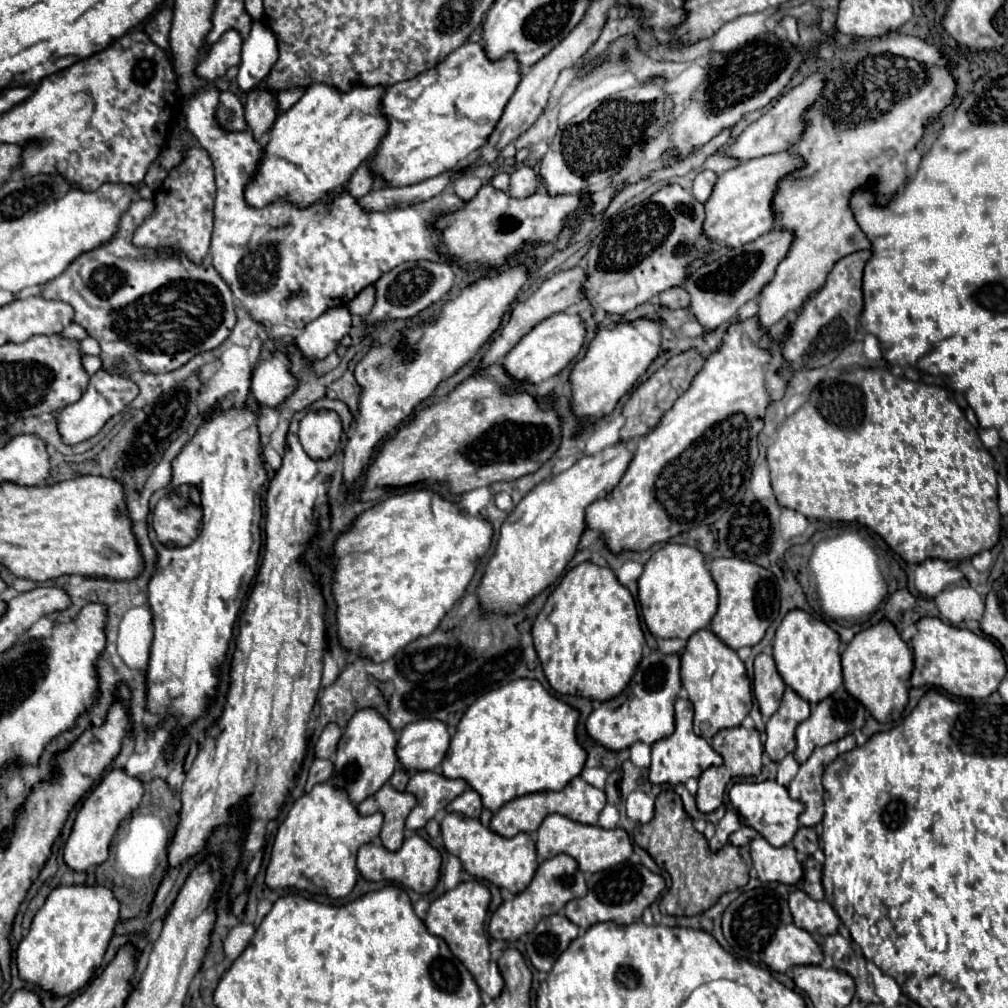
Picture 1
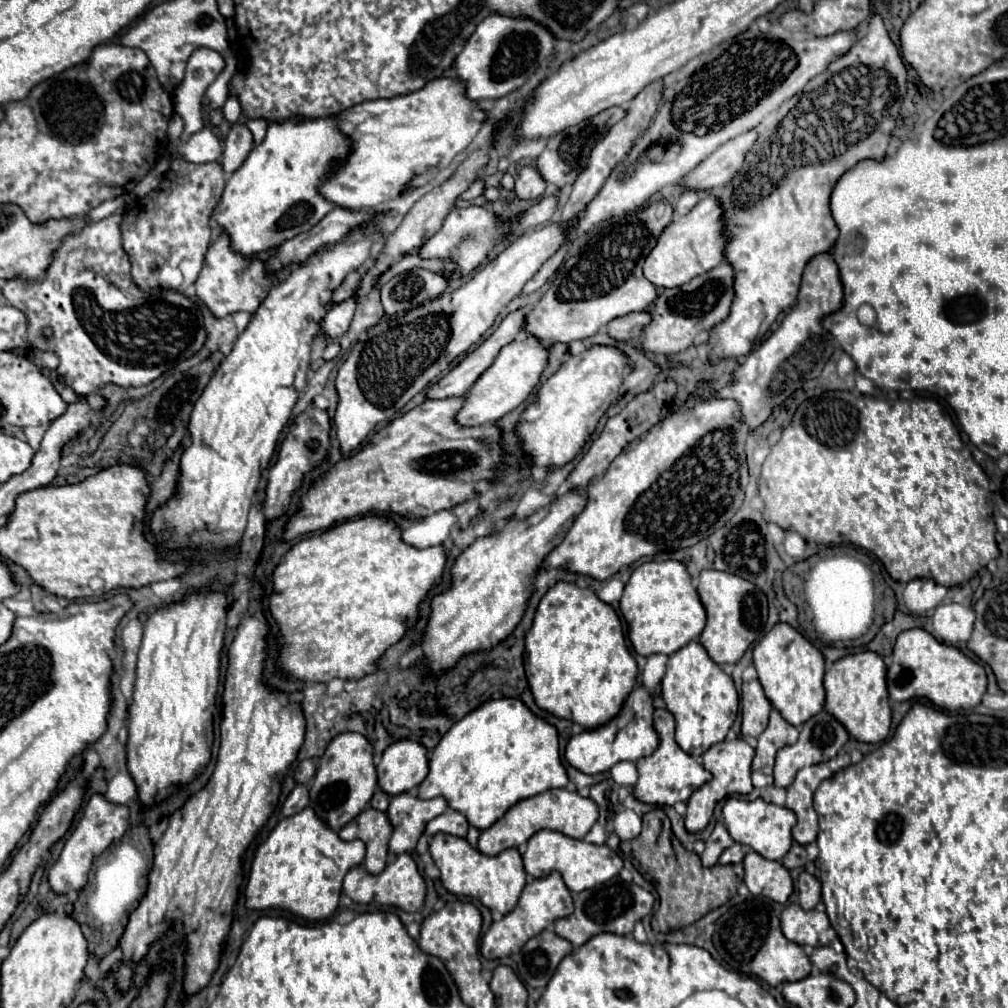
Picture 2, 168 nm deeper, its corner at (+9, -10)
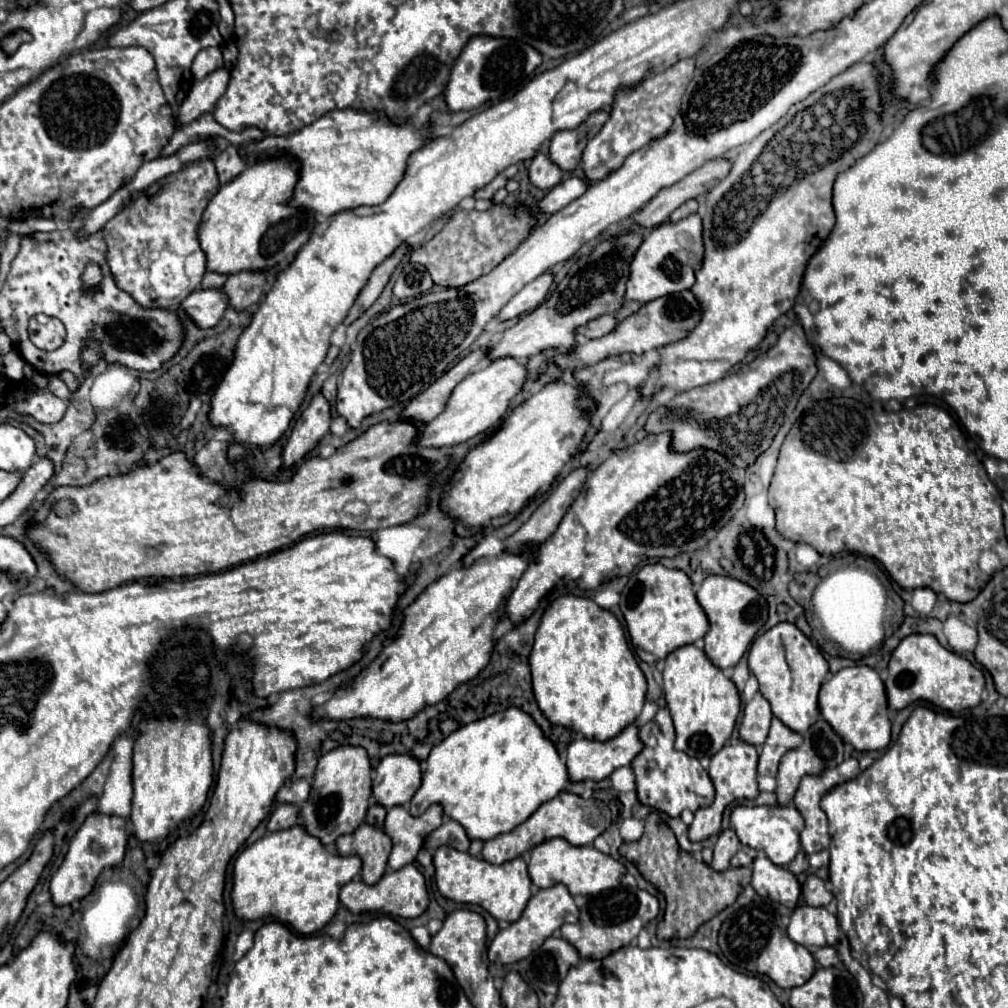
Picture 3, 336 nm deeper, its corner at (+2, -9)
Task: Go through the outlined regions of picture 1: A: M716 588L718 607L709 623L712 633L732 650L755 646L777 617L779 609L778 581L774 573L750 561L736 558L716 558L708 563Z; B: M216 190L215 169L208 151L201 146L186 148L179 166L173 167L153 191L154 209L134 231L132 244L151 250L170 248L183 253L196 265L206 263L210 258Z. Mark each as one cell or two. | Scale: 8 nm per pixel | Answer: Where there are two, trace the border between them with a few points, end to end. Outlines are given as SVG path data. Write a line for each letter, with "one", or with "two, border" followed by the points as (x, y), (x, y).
A: one
B: one

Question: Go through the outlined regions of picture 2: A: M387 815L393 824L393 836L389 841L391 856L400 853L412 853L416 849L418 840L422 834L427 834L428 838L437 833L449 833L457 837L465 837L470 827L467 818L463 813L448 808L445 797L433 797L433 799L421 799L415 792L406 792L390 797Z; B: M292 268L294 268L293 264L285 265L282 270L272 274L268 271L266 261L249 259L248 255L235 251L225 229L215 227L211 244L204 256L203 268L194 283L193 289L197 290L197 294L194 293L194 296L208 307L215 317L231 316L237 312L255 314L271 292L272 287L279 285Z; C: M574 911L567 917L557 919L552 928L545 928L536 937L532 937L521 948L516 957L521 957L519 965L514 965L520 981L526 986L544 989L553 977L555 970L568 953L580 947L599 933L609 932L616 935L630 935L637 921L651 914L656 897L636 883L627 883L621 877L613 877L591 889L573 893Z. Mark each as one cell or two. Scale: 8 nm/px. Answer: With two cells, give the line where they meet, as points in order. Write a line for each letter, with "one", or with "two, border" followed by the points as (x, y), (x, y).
A: two, border (447, 808), (425, 826), (424, 833)
B: one
C: two, border (552, 927), (563, 937), (573, 948)

